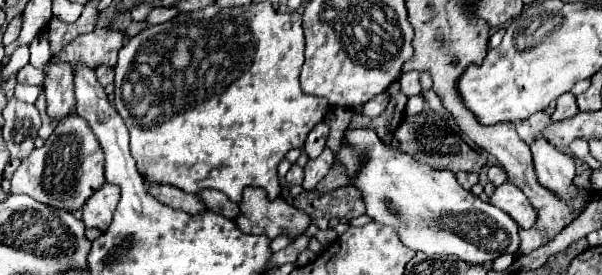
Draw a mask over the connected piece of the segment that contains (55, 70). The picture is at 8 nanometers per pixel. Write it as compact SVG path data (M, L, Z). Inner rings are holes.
M48 61L44 67L44 95L48 101L48 113L54 119L64 119L74 113L76 97L74 97L74 73L68 63Z

